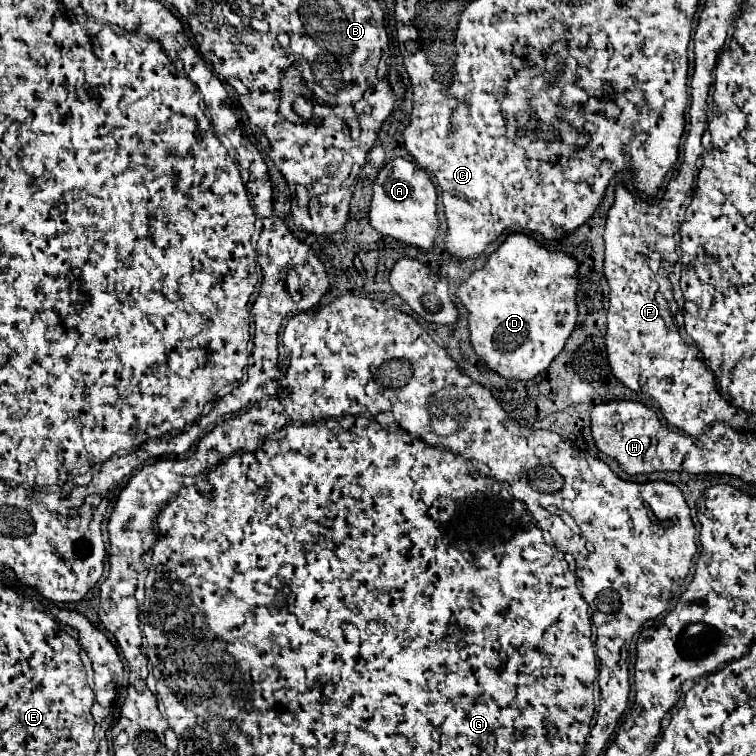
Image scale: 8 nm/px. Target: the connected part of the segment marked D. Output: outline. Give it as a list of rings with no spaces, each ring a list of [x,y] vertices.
[[[510,234],[500,248],[490,254],[486,266],[474,272],[456,292],[458,300],[468,310],[468,332],[476,356],[502,378],[530,380],[544,372],[550,362],[562,352],[568,336],[576,326],[576,278],[578,262],[564,252],[550,252],[536,244],[526,234]]]

